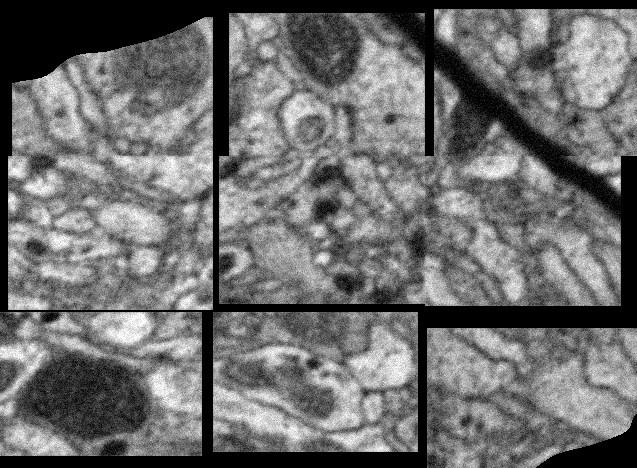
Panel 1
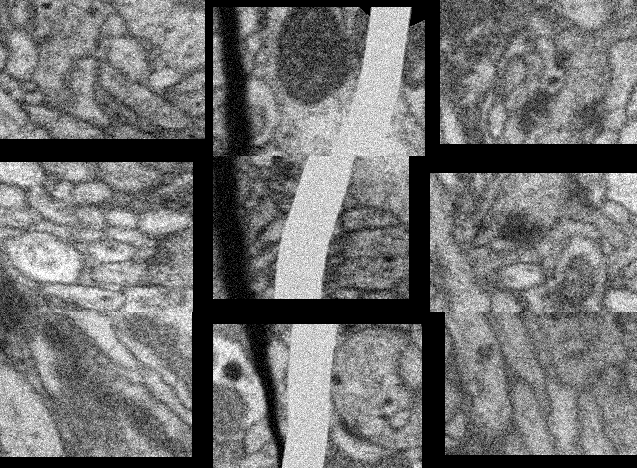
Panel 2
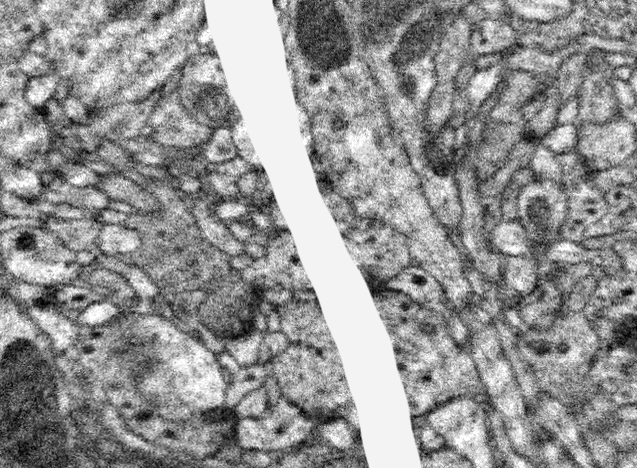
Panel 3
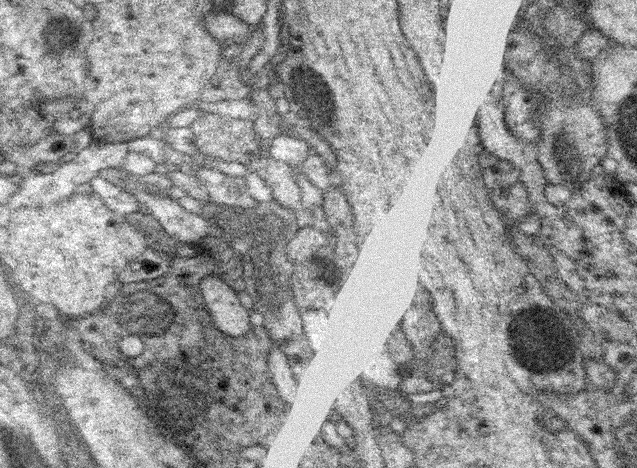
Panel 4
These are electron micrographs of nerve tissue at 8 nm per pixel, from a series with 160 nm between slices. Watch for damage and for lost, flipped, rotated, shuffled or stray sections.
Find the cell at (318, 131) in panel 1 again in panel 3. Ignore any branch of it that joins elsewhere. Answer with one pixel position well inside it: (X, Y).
(210, 93)

